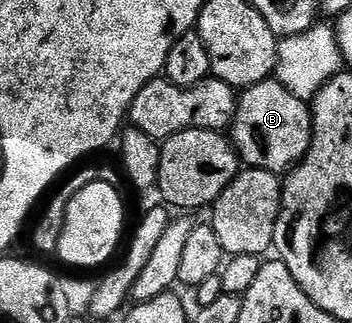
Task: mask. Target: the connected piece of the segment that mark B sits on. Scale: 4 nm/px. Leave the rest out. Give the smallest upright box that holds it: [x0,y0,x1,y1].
[231,78,313,177]

